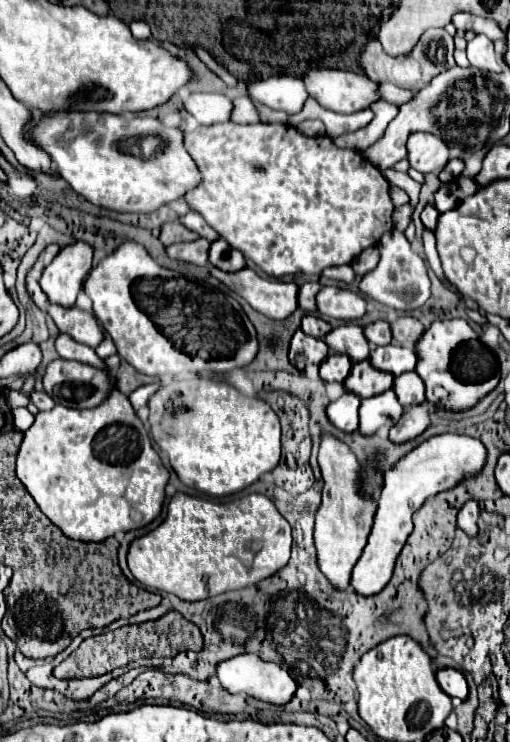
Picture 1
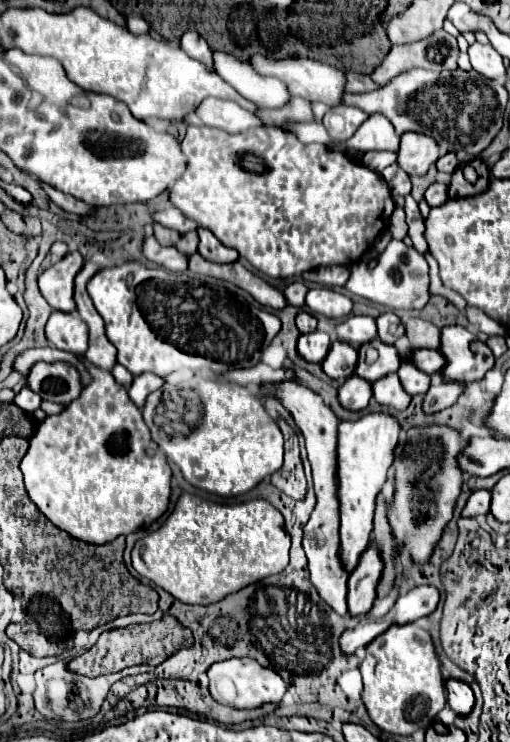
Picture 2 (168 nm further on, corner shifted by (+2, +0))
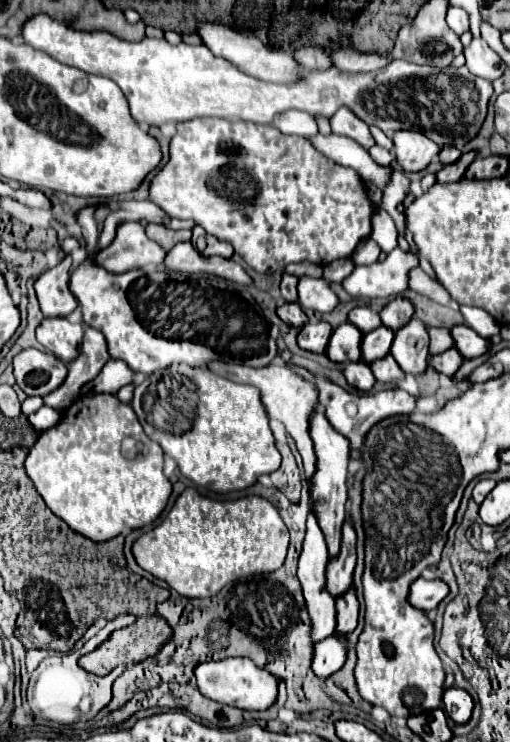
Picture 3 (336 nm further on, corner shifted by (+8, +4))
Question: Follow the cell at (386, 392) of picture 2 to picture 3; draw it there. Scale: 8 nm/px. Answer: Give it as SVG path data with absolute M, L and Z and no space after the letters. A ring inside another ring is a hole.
M385 357L385 361L375 361L371 365L371 371L375 375L377 383L401 383L405 379L405 373L401 373L399 365L393 361L393 357Z

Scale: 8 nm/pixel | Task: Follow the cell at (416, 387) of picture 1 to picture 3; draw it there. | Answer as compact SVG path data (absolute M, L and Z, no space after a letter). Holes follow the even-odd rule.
M411 319L403 329L395 333L391 353L403 373L421 375L427 369L429 335L425 323Z

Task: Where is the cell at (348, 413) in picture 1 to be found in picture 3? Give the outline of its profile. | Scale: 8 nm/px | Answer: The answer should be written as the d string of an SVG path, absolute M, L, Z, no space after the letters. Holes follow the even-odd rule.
M361 361L359 363L349 363L343 369L343 375L345 375L345 379L347 379L347 383L351 387L355 387L355 389L359 389L363 393L367 393L373 387L373 383L375 383L375 377L373 377L371 369L365 363L361 363Z

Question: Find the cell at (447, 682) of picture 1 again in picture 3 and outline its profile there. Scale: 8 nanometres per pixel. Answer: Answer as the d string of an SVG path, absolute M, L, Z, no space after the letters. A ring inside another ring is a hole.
M449 687L443 693L443 703L445 703L445 713L451 717L455 723L467 723L473 711L473 699L467 691L459 687Z

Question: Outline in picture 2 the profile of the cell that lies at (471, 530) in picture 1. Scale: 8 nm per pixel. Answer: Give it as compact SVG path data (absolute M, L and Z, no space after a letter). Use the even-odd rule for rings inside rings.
M479 489L475 491L465 509L463 509L463 517L475 517L475 515L487 515L489 513L489 501L491 501L491 493L487 489Z

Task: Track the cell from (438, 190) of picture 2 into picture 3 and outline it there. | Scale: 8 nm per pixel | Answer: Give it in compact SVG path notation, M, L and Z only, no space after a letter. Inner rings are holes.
M463 153L455 163L451 163L451 165L445 165L435 177L437 177L437 183L455 183L455 181L459 181L461 177L463 177L463 173L465 173L465 169L469 167L469 163L475 159L475 155L477 153Z

